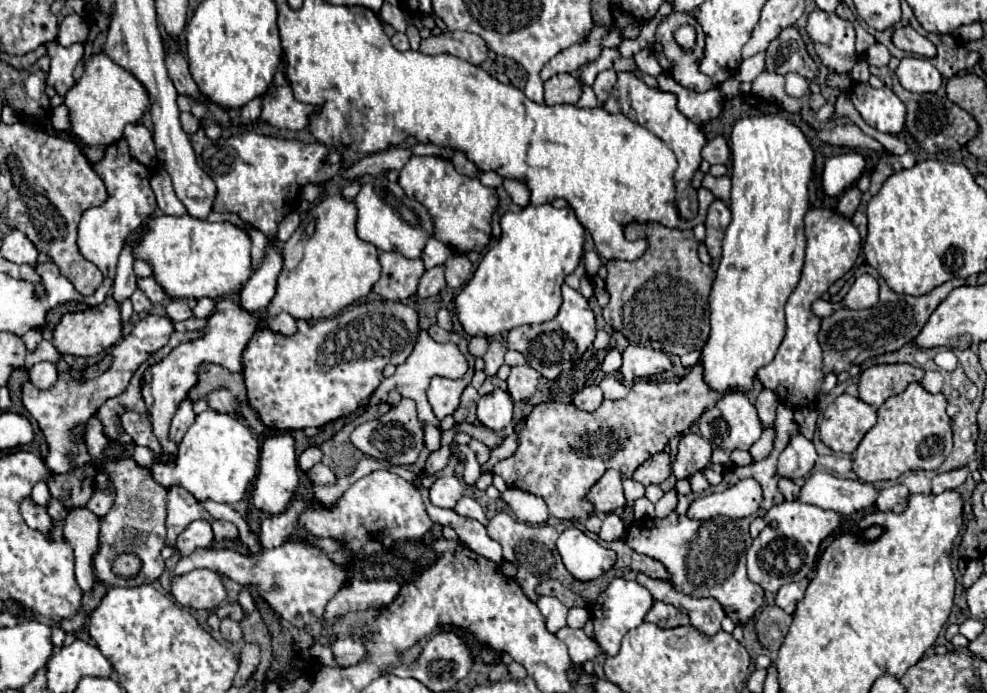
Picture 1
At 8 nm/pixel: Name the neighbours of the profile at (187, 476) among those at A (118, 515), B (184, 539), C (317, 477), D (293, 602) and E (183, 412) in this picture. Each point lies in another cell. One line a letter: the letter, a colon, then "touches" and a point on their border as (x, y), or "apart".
A: touches (155, 481)
B: apart
C: apart
D: touches (217, 501)
E: touches (188, 429)

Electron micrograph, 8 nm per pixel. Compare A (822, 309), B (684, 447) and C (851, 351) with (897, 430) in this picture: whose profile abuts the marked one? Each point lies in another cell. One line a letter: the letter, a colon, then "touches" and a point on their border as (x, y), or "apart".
A: apart
B: apart
C: apart

